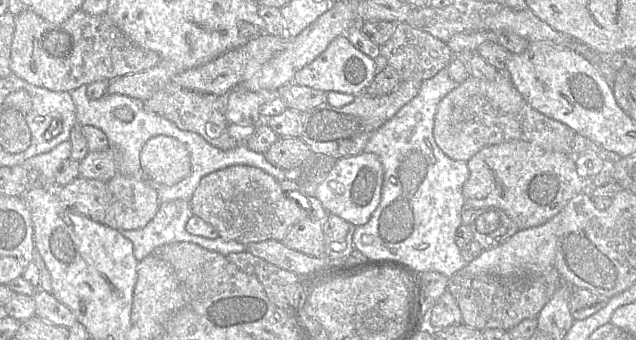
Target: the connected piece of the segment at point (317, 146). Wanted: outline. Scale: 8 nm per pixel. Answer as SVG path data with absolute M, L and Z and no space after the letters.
M405 80L393 92L380 97L362 92L355 96L353 102L343 107L321 104L303 112L303 124L299 137L314 154L325 154L335 159L355 156L364 151L374 132L418 94L421 84L420 80Z

